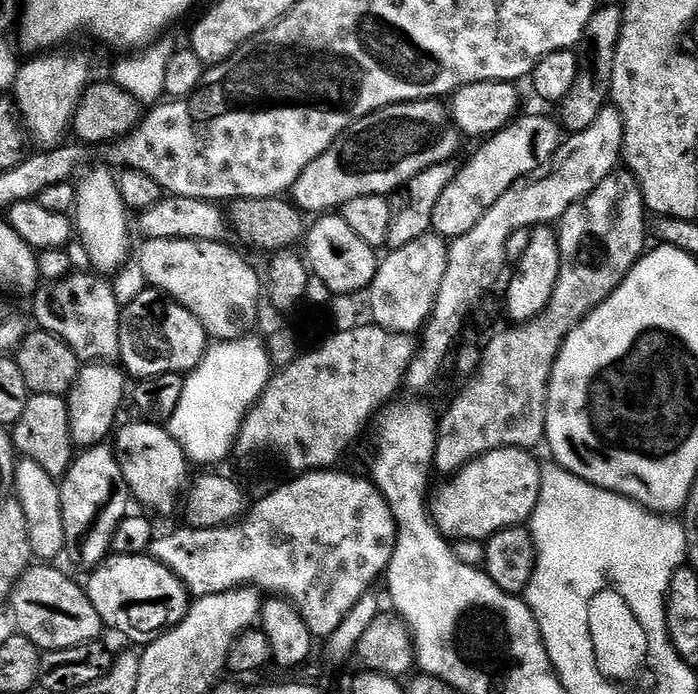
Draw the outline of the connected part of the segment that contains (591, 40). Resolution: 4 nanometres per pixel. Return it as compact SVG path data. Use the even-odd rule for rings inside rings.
M612 4L597 7L595 14L586 30L582 41L582 49L579 53L579 76L573 84L573 88L565 94L558 104L560 116L558 120L569 133L575 134L586 130L590 122L600 113L601 109L609 101L612 90L612 67L614 66L614 54L620 41L620 31L624 28L624 14L619 7Z

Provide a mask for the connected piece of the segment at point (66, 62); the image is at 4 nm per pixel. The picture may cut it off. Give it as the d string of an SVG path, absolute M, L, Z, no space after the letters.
M50 50L39 53L19 67L12 89L18 114L29 135L60 136L71 127L74 114L93 81L92 60L84 50L64 52Z

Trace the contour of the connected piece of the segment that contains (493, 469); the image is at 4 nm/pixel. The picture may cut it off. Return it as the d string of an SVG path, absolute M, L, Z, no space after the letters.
M495 448L459 469L436 496L430 508L434 523L445 537L487 541L489 536L531 521L540 488L540 464L531 451L522 448Z

